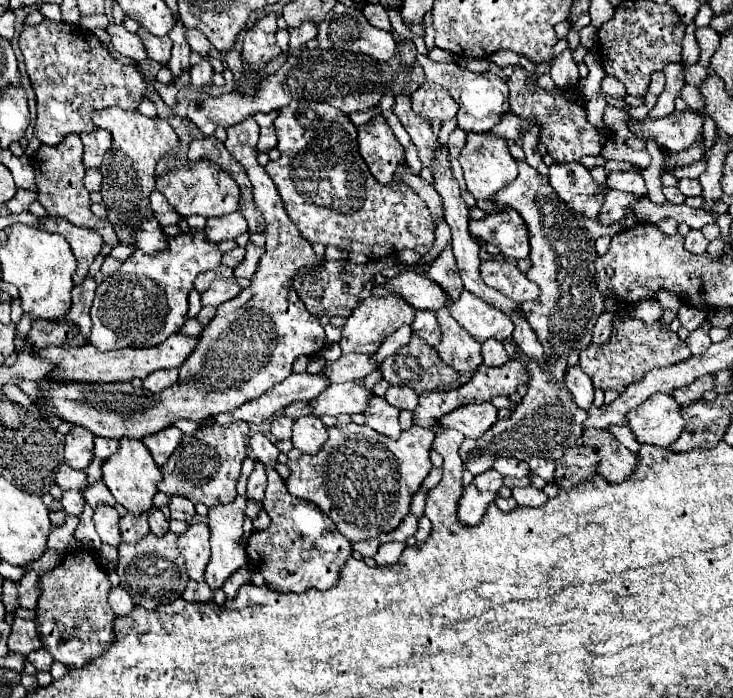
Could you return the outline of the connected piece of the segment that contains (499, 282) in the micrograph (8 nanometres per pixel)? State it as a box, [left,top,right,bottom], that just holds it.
[479,260,539,304]

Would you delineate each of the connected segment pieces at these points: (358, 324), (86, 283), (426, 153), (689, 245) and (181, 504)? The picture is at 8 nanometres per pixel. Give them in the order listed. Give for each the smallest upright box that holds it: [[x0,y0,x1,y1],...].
[[339,296,415,354],[25,274,95,348],[393,92,437,166],[685,230,709,254],[169,496,195,522]]

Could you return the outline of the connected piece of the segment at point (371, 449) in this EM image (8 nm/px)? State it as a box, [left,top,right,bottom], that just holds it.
[285,422,435,542]

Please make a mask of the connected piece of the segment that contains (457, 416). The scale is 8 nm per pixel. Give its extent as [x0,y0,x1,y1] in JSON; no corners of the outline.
[433,402,497,440]

